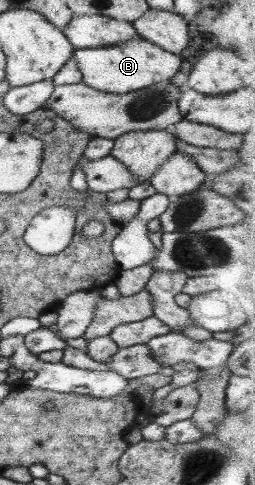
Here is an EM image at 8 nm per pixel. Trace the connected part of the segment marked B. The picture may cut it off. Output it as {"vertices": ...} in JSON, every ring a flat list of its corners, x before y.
{"vertices":[[142,37,111,46,76,48,73,51,73,58,83,75,82,82,98,91,118,95,170,80,178,73,182,63,175,53,166,51]]}

